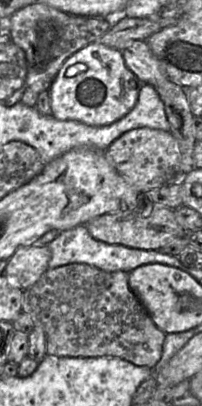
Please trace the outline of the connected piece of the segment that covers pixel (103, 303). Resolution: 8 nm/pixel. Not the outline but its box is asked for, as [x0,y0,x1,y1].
[47,271,166,369]

